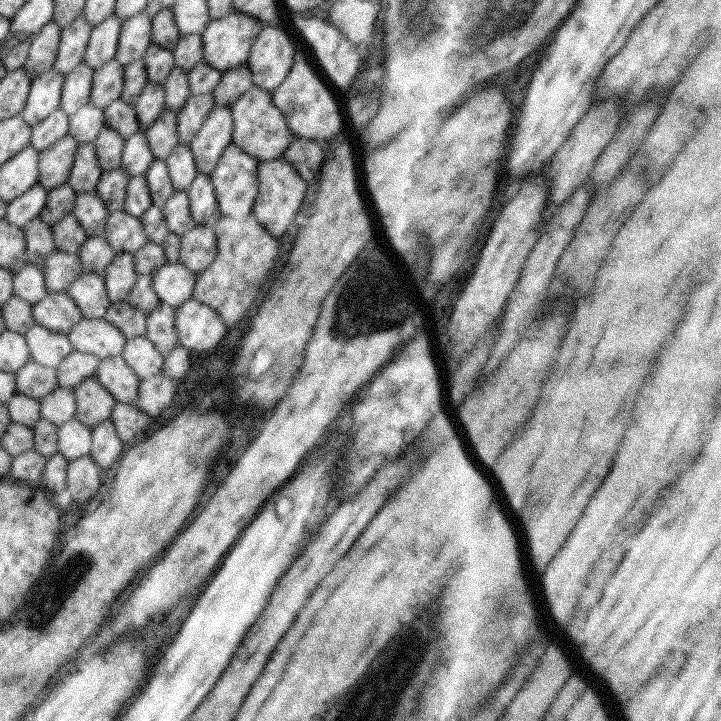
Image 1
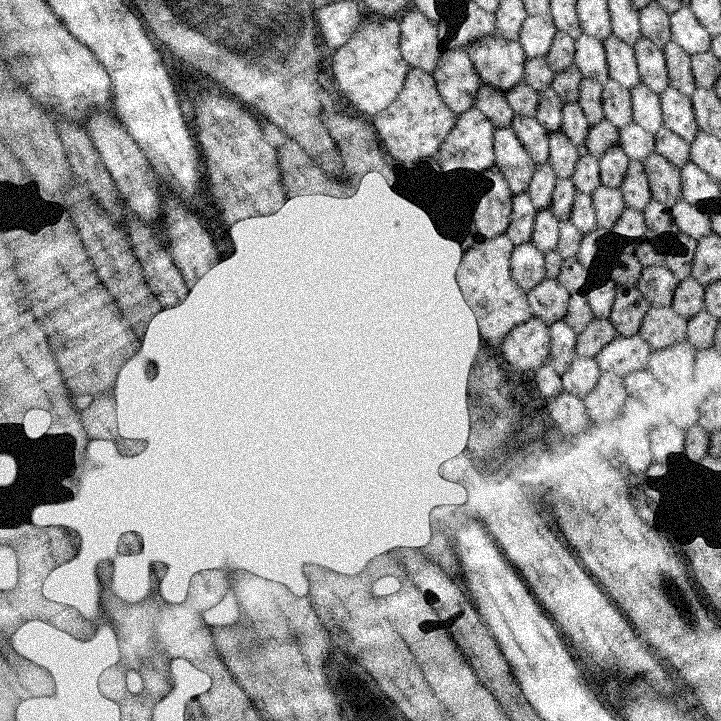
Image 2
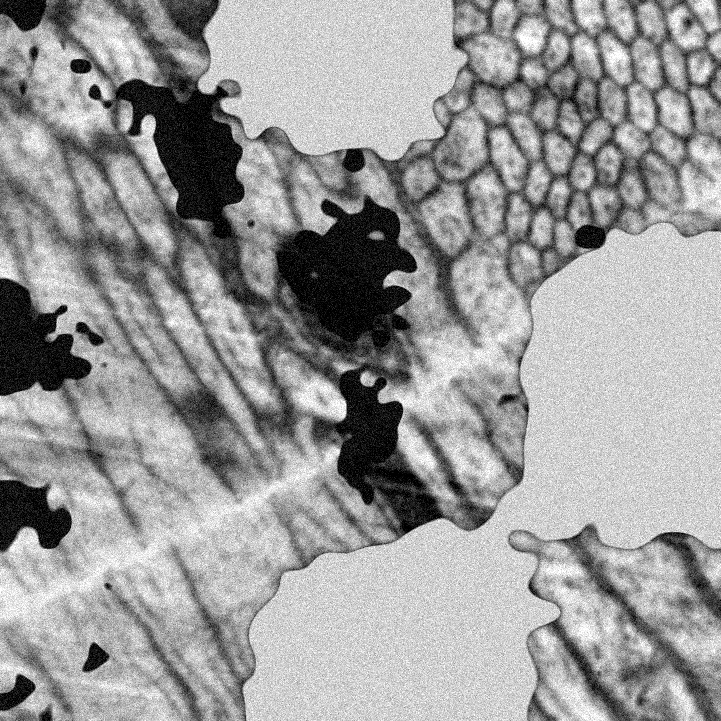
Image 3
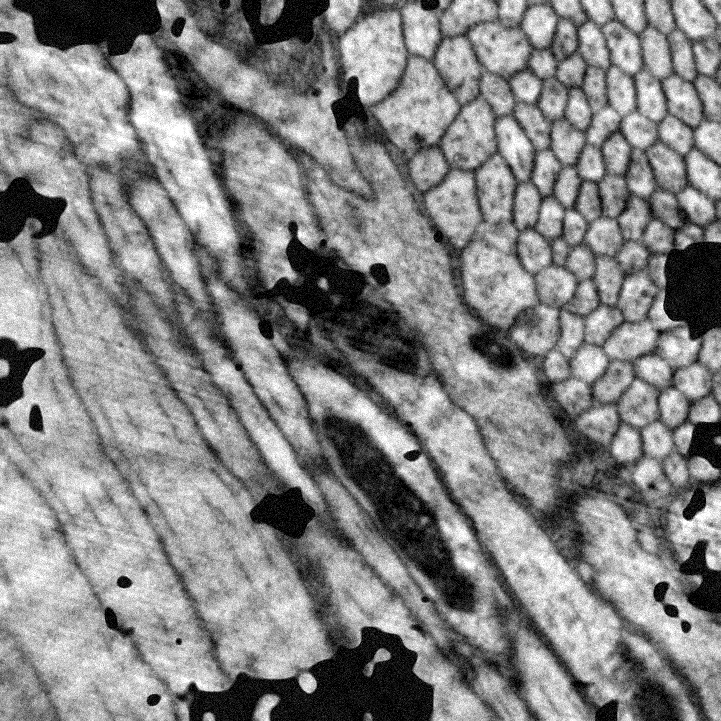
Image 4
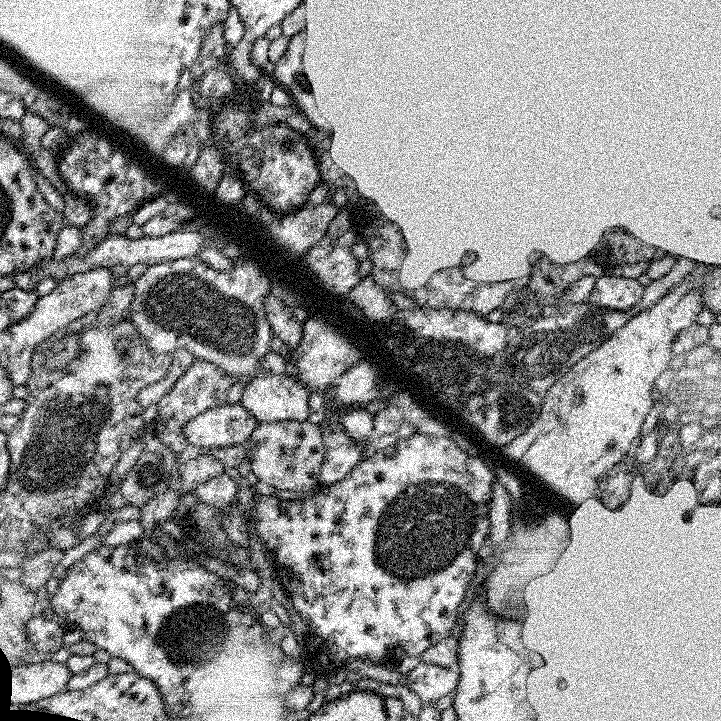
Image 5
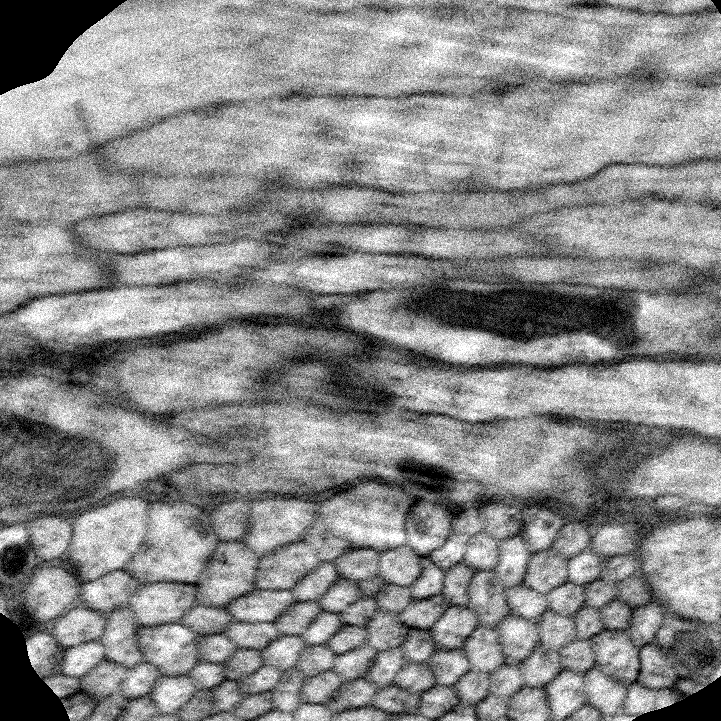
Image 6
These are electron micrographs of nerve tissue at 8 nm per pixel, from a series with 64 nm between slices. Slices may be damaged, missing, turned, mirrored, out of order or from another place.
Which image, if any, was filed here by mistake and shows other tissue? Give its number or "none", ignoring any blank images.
5

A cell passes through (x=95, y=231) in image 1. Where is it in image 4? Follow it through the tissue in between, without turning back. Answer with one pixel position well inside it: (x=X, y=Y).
(x=638, y=216)

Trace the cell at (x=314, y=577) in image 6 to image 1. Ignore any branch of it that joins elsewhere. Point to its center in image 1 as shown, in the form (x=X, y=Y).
(x=203, y=210)

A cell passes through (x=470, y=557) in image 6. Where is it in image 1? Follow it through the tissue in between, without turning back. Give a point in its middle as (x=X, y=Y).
(x=143, y=361)

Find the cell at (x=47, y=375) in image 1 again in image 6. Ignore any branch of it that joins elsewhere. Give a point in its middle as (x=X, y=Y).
(x=556, y=633)

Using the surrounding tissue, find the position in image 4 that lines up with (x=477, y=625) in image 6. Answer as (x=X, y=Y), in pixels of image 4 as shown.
(x=646, y=315)

